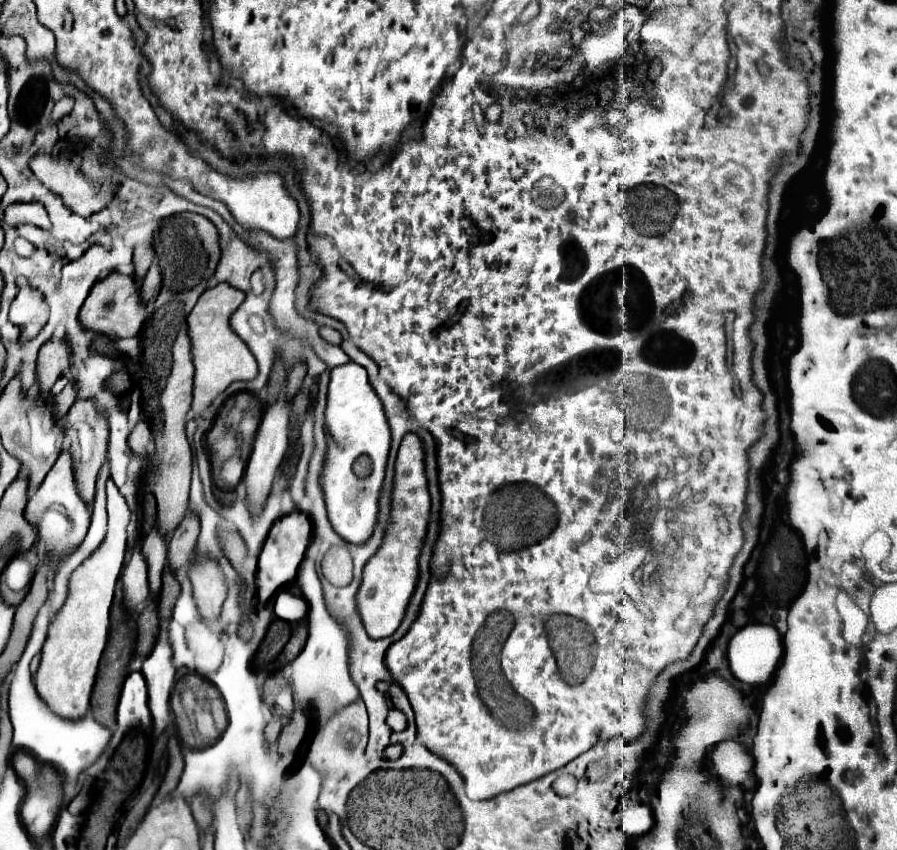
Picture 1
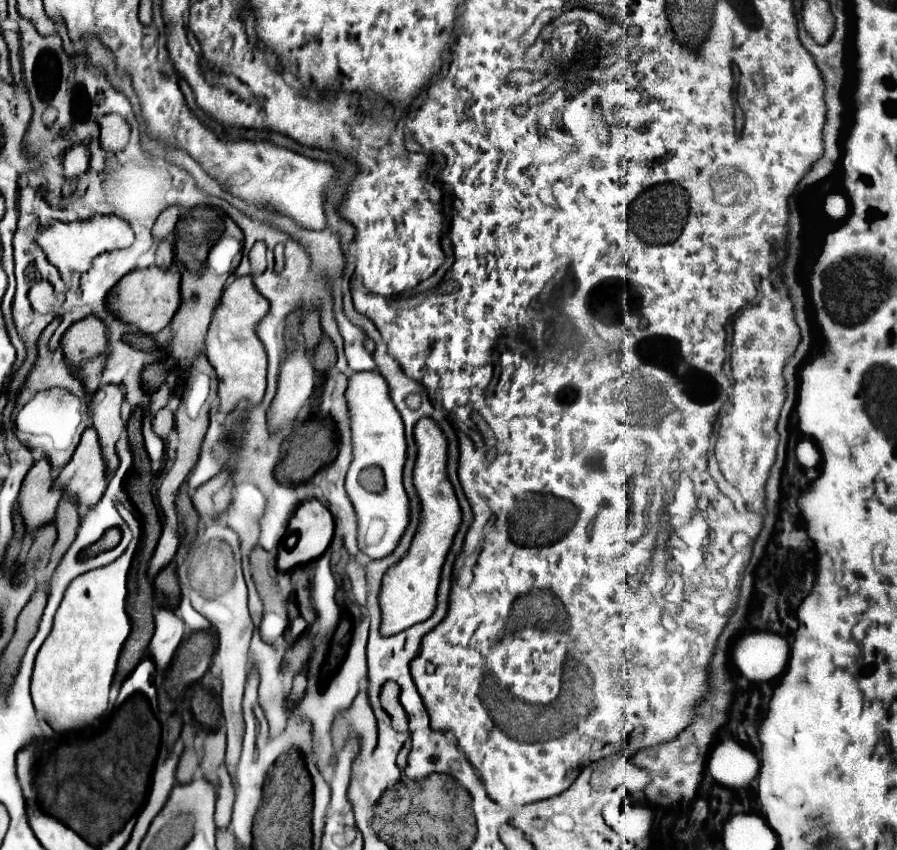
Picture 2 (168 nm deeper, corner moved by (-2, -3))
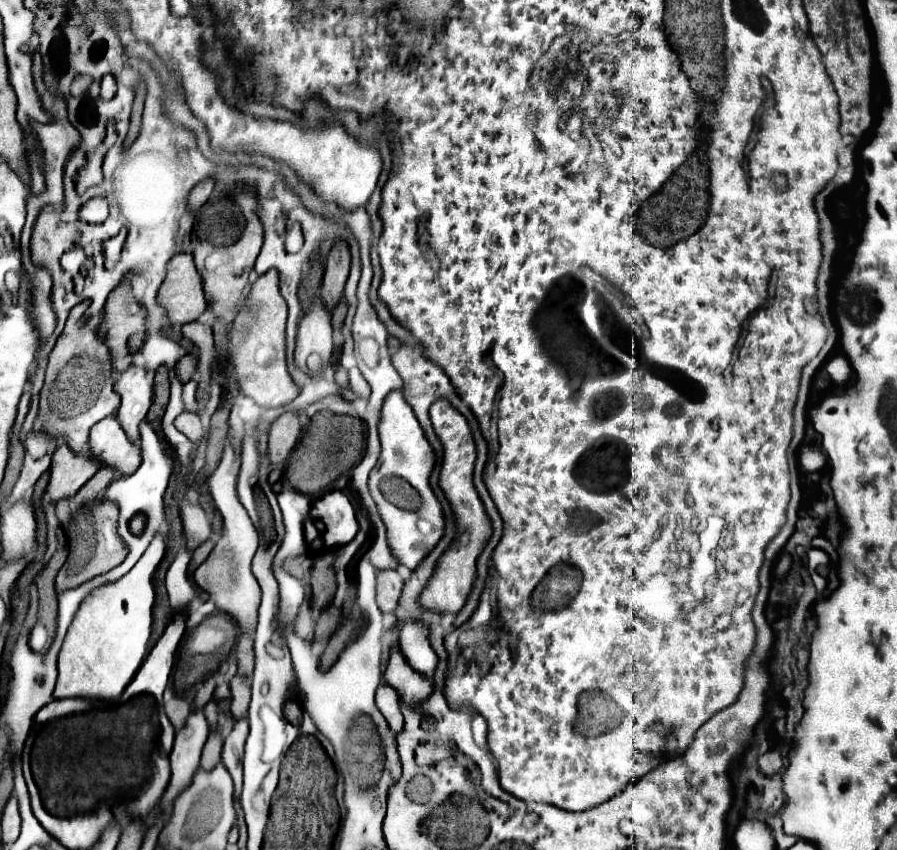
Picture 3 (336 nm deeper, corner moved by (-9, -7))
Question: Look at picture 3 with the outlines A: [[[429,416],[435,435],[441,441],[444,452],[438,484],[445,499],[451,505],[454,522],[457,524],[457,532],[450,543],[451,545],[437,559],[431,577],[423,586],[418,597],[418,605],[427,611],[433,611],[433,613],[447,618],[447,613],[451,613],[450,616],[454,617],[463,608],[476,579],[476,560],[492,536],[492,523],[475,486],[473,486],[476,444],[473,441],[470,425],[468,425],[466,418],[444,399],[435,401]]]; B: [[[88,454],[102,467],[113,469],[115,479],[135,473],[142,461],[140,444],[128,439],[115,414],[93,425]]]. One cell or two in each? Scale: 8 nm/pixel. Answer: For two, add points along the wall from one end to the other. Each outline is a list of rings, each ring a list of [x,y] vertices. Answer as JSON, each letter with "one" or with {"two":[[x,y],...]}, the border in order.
{"A":"one","B":"one"}

